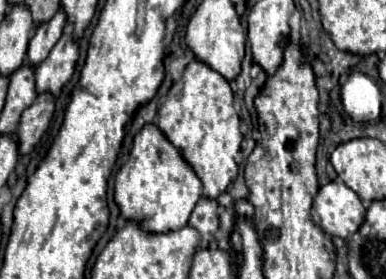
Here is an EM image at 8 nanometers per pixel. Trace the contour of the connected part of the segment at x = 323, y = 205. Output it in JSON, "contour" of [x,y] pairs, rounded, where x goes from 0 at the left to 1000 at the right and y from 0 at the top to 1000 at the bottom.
{"contour":[[[858,649],[811,713],[811,785],[842,835],[899,857],[935,814],[946,742],[889,649]]]}

